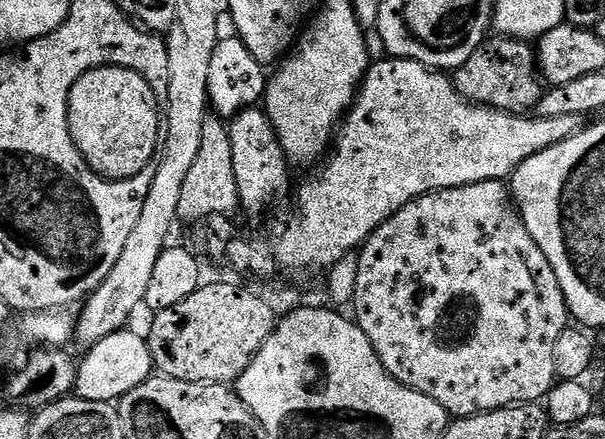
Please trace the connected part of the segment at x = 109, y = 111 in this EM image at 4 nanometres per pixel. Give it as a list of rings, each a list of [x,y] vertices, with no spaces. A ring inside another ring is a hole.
[[[106,65],[84,73],[69,92],[69,132],[97,174],[126,180],[149,167],[162,140],[160,98],[139,69]]]

